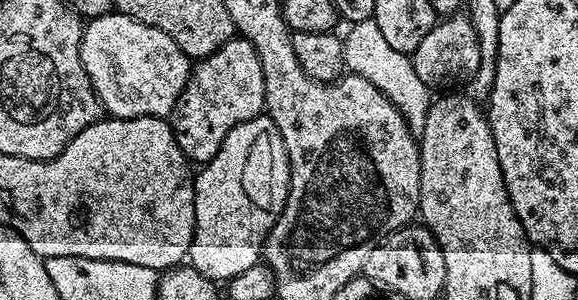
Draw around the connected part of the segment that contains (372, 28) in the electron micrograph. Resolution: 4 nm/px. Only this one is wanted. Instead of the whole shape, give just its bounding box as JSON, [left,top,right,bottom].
[343,19,430,131]

